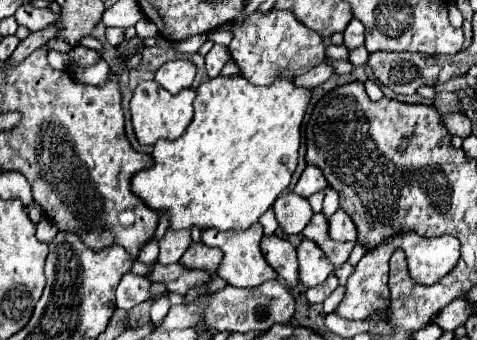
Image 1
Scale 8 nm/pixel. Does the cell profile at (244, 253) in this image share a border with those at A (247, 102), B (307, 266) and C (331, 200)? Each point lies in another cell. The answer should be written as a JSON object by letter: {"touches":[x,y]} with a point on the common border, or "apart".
{"A":{"touches":[229,229]},"B":"apart","C":"apart"}

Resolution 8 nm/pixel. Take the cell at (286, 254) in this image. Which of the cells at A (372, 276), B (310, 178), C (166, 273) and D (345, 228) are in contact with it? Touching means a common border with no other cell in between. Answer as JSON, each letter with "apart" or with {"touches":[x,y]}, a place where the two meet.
{"A":"apart","B":"apart","C":"apart","D":"apart"}

